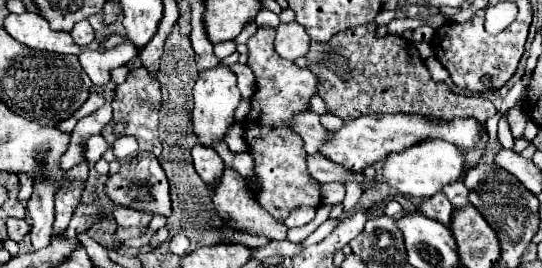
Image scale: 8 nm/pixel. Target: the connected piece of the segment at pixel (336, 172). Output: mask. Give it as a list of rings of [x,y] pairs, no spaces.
[[[318,153],[316,155],[306,155],[306,159],[308,159],[308,171],[310,171],[310,175],[316,181],[320,181],[320,183],[328,183],[328,181],[346,181],[348,183],[348,181],[356,179],[362,185],[362,181],[364,181],[362,173],[348,173],[340,165],[324,159]]]

